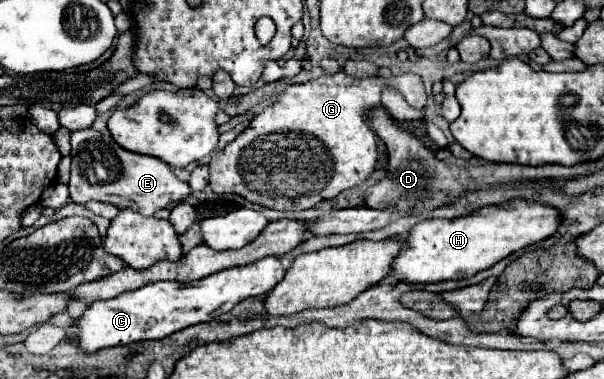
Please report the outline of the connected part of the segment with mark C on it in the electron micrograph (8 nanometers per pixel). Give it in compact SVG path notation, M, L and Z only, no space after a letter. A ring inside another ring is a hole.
M267 256L247 266L215 272L205 280L197 280L191 284L179 284L179 282L147 284L139 290L125 292L111 300L93 302L85 310L85 314L73 324L75 338L79 342L79 348L85 352L97 352L101 348L111 348L111 346L125 346L141 340L159 340L187 326L209 322L219 314L229 312L235 304L239 304L245 298L273 290L283 280L283 276L285 270L281 260L275 256Z

